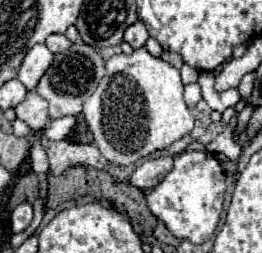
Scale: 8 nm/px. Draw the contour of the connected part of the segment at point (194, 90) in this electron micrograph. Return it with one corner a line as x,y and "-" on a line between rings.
188,84
186,90
184,90
184,100
190,108
194,108
200,100
202,100
202,90
198,84

